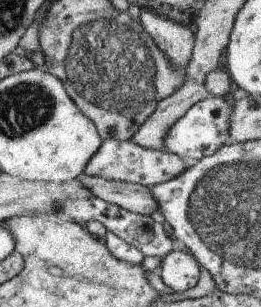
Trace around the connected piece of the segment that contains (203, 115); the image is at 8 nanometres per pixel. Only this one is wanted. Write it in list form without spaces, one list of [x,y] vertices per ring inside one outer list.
[[[209,96],[197,102],[165,135],[167,152],[177,154],[183,159],[203,159],[217,153],[229,141],[229,117],[233,113],[230,97]]]

